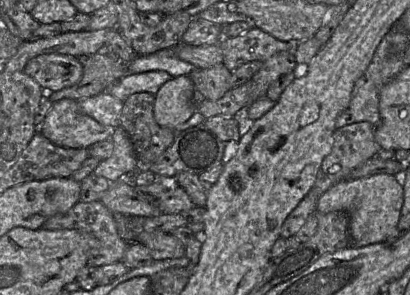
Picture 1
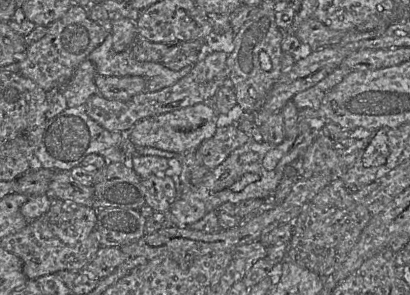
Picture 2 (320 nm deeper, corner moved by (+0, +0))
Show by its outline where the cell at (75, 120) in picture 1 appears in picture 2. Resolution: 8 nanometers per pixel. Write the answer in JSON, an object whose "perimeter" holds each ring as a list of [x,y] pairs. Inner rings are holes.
{"perimeter":[[[198,103],[144,118],[128,131],[127,138],[135,147],[154,147],[184,155],[196,150],[203,141],[213,137],[222,121],[220,114],[211,103]]]}

